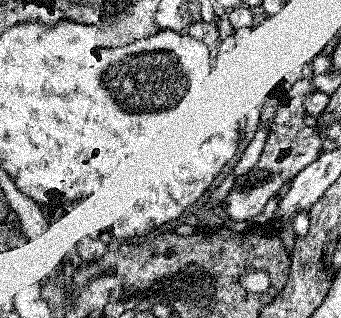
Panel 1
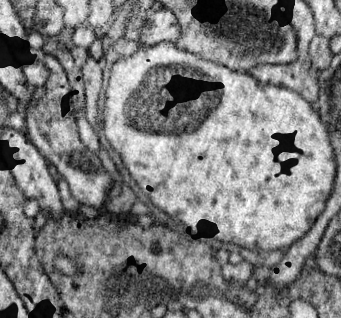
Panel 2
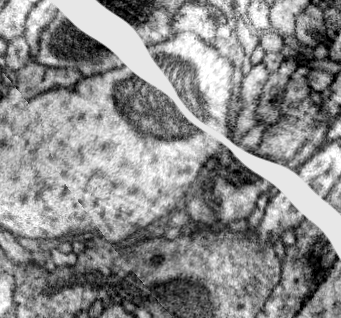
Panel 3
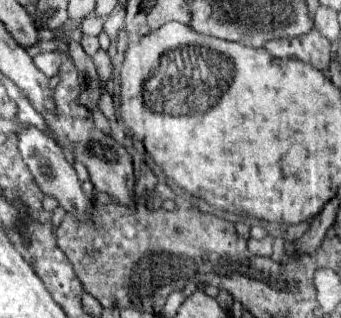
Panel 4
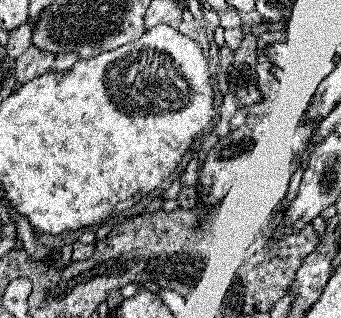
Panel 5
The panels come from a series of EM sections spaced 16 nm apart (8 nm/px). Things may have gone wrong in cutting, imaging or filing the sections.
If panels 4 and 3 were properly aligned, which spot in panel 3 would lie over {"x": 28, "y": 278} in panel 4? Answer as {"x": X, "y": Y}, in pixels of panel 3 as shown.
{"x": 305, "y": 317}

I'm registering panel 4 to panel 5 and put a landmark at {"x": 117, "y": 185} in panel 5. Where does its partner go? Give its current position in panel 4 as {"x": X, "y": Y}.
{"x": 225, "y": 180}

